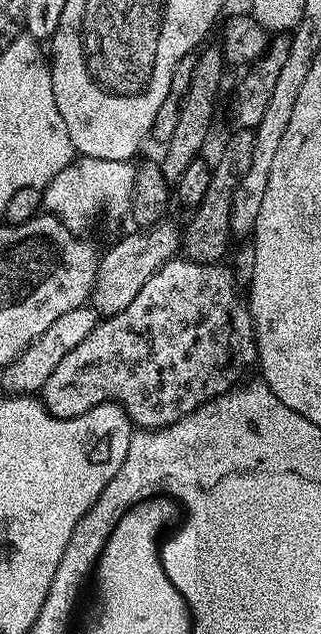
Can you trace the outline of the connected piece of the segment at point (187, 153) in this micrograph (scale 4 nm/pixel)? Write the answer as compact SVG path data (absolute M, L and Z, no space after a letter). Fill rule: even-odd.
M205 47L196 56L194 74L190 78L190 90L186 90L186 98L178 114L178 126L174 130L174 138L170 138L170 142L163 149L164 160L159 161L162 174L169 182L179 180L180 176L186 172L186 166L190 166L190 162L203 153L200 151L203 150L204 143L208 140L208 131L211 130L212 119L216 116L216 95L219 94L220 83L224 80L226 61L219 47L207 48Z

